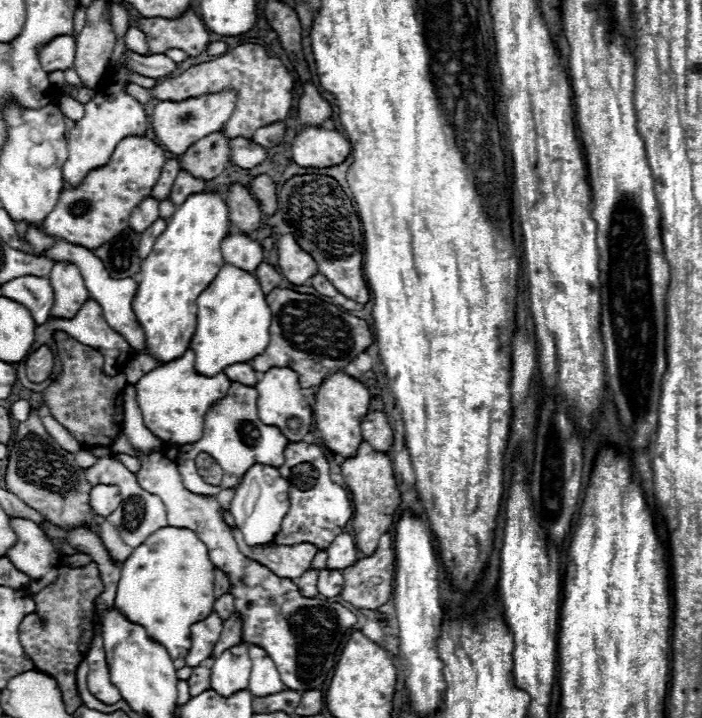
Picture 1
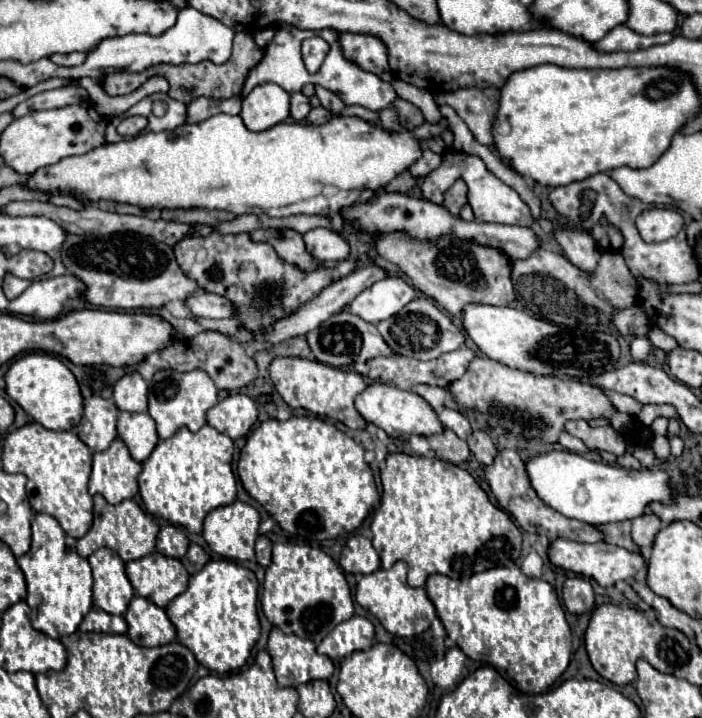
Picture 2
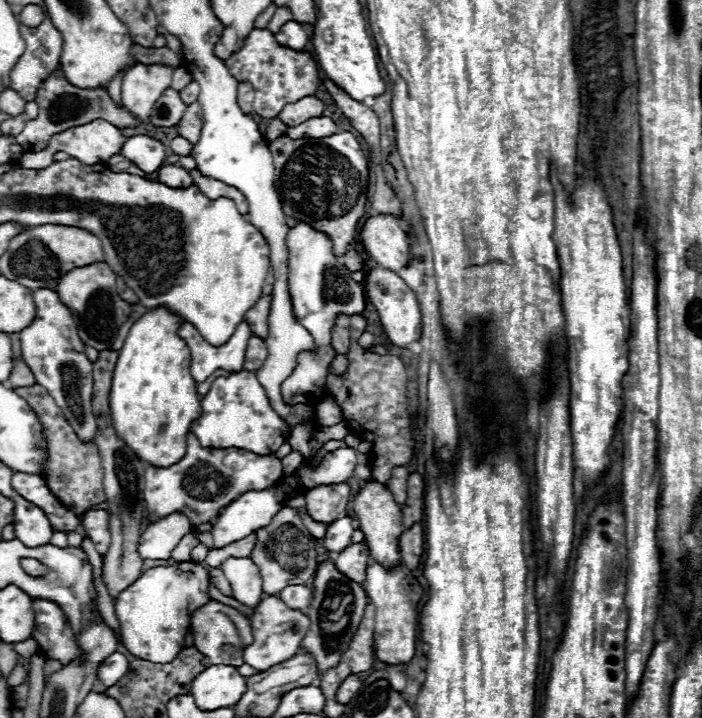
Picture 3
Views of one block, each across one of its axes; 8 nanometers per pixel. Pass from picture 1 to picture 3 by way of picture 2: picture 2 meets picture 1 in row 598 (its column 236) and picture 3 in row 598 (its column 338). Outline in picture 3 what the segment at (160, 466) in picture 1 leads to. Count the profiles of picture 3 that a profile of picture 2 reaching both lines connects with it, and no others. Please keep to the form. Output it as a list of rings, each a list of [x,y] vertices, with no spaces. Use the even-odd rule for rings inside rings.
[[[276,596],[262,598],[262,602],[258,602],[258,606],[254,608],[250,620],[252,620],[254,642],[244,650],[244,662],[250,664],[256,672],[264,672],[270,666],[276,666],[276,664],[290,660],[300,650],[300,642],[302,642],[302,638],[308,630],[308,624],[310,624],[306,614],[302,614],[300,610],[288,608]]]

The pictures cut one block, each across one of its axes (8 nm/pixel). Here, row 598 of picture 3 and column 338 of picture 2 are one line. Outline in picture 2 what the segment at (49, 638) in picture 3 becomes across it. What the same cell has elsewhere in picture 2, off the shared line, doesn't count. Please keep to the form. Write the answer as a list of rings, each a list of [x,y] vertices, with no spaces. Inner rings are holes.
[[[340,34],[338,44],[342,54],[372,74],[390,72],[388,70],[388,54],[384,54],[384,44],[378,38],[366,34]]]

